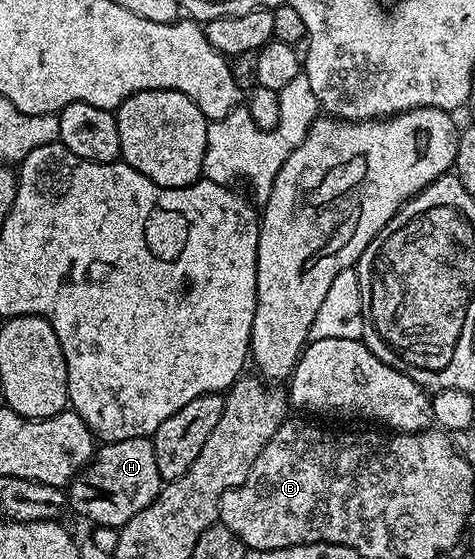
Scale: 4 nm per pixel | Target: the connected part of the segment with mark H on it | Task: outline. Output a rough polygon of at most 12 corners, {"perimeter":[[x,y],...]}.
{"perimeter":[[148,437],[104,443],[67,506],[121,528],[158,497]]}

